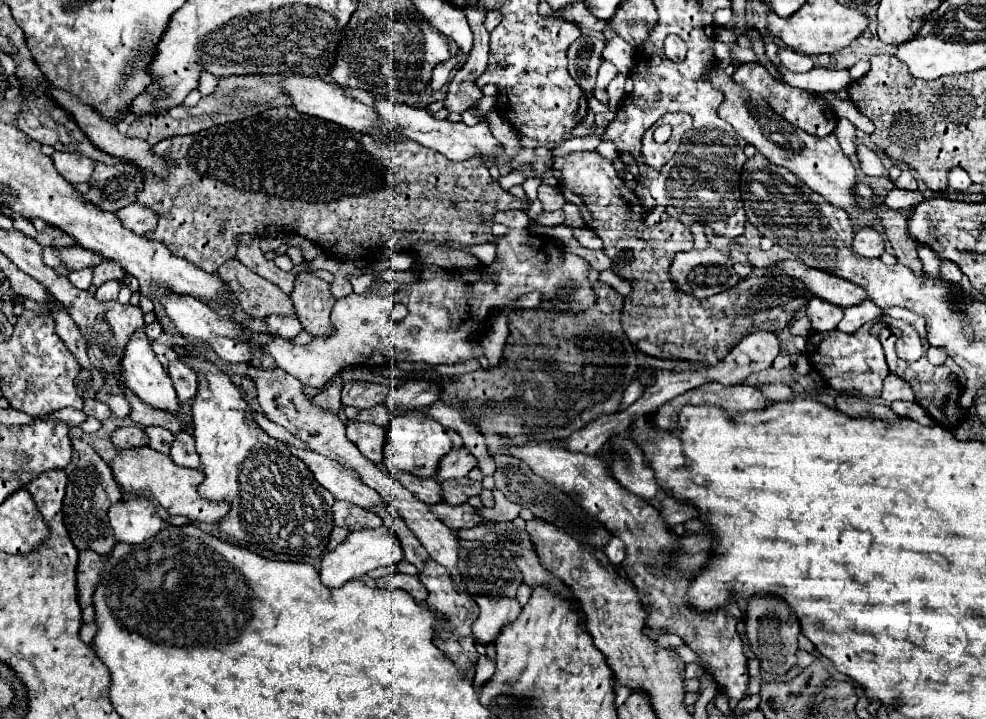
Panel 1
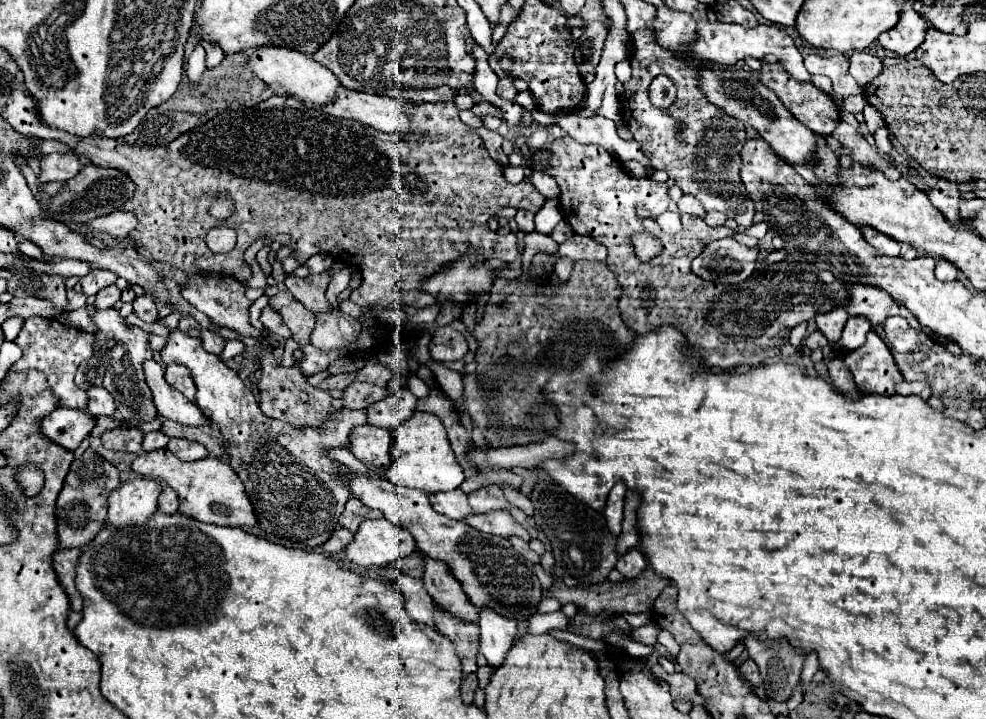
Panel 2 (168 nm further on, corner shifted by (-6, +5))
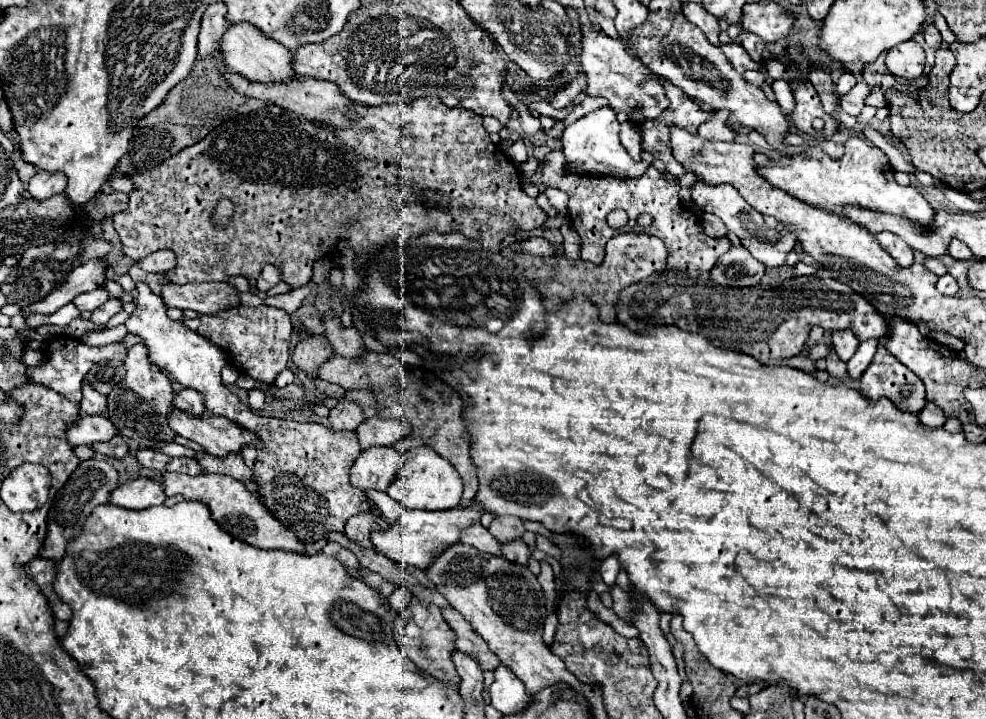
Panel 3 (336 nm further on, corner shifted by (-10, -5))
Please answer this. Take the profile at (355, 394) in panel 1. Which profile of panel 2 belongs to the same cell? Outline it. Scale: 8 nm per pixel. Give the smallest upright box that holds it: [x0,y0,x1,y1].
[343,382,387,410]

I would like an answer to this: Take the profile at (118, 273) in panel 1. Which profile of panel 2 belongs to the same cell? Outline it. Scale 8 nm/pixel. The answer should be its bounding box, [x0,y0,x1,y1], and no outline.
[81,270,117,296]

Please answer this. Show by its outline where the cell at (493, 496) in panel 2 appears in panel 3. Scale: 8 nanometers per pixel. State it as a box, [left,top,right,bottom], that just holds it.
[489,516,525,542]

